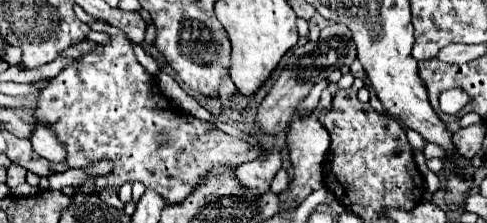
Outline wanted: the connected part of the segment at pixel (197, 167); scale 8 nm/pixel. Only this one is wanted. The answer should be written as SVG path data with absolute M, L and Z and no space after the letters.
M113 37L109 45L81 57L79 65L67 67L55 79L51 79L39 93L39 109L35 117L49 123L59 141L67 145L69 167L79 169L101 157L113 159L115 169L109 177L97 177L81 185L81 189L95 193L99 193L103 187L121 187L125 181L141 181L145 187L157 191L167 203L179 203L193 191L197 181L213 165L241 165L253 161L253 157L259 157L261 153L259 147L249 149L245 141L233 139L219 129L211 129L207 121L177 111L159 91L157 77L149 75L141 67L131 43L125 37Z

